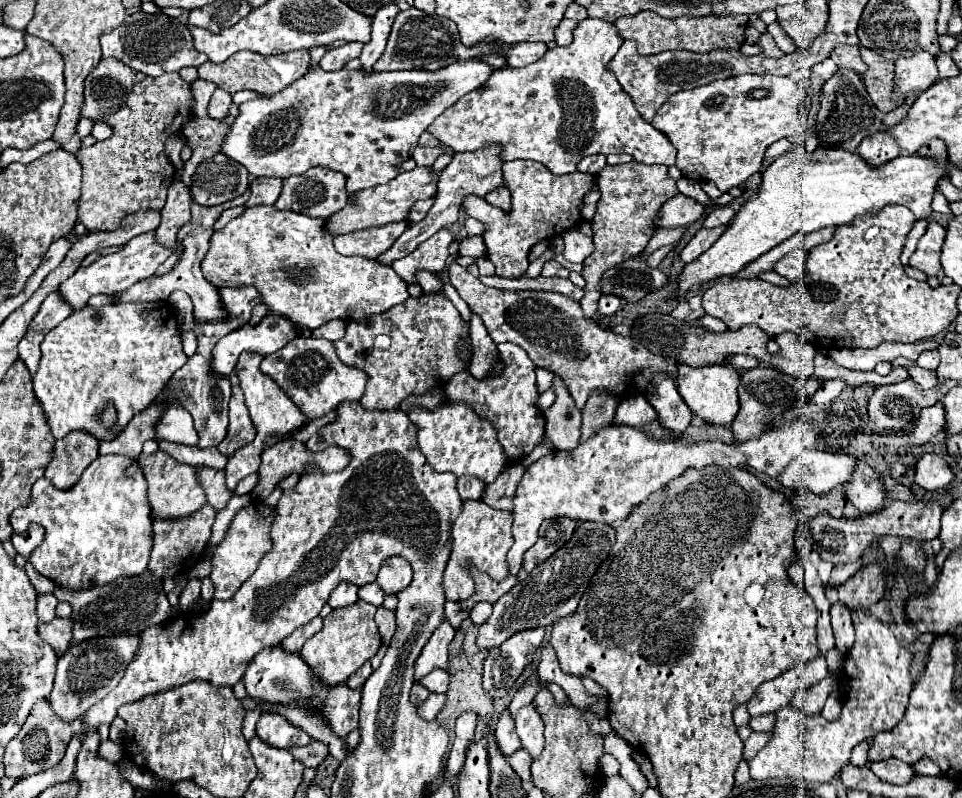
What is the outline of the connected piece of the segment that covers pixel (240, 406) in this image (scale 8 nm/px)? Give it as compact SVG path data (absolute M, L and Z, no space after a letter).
M236 373L230 375L230 383L232 383L232 399L230 399L230 425L228 425L228 433L226 439L218 445L218 449L224 455L232 455L236 449L240 449L242 445L248 445L254 441L256 431L254 425L250 421L248 409L244 405L244 395L242 389L238 385Z

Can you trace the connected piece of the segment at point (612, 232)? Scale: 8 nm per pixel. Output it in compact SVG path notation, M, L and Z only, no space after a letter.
M630 161L624 165L616 165L610 167L606 165L598 175L596 175L598 187L600 187L600 201L598 201L598 209L596 215L592 219L592 231L594 231L594 253L584 261L584 271L582 277L586 279L586 295L582 297L580 305L582 311L586 315L586 319L592 319L596 315L598 309L598 299L600 299L600 291L598 291L598 281L602 277L602 273L622 261L626 261L628 257L640 253L646 243L650 241L650 237L654 235L656 227L654 227L654 215L658 213L658 209L662 207L662 203L666 199L670 199L672 195L676 195L676 181L670 179L668 175L668 167L662 165L644 165L638 161Z

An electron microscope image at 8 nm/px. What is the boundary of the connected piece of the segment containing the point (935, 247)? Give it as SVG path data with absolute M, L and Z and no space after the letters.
M930 223L926 233L920 237L914 255L910 257L910 265L926 273L928 277L940 273L940 247L946 237L946 229L938 223Z

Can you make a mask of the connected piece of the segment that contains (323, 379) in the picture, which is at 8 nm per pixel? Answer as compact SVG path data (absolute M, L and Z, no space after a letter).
M296 337L280 351L266 355L260 363L260 369L282 387L282 391L302 411L306 421L324 417L326 413L336 409L340 401L360 401L366 387L366 373L358 371L356 367L344 365L336 355L334 345L326 339Z

